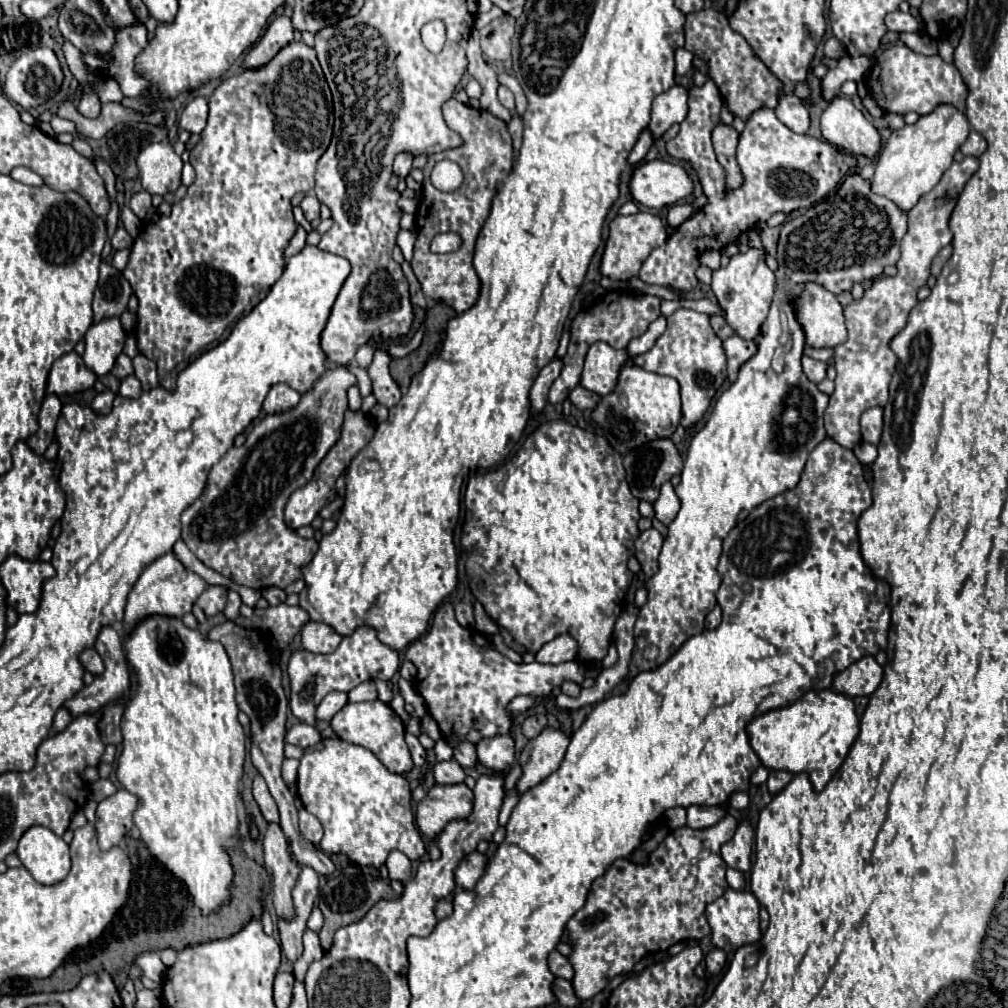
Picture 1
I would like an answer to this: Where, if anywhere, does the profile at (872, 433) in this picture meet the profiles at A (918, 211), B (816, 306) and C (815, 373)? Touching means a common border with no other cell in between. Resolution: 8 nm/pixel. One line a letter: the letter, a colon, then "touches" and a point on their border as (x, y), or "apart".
A: touches (860, 419)
B: apart
C: apart

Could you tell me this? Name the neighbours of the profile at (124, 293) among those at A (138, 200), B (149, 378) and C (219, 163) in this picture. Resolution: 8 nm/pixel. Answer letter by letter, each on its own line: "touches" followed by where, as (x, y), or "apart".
A: apart
B: apart
C: touches (127, 281)

